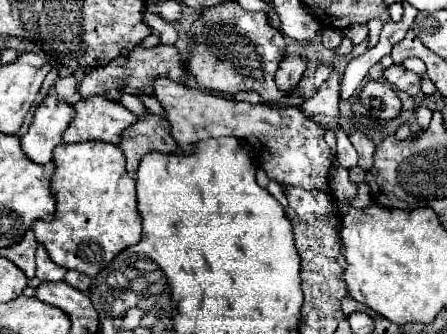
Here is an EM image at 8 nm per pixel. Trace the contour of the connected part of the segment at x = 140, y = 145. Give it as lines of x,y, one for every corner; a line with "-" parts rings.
150,110
140,114
136,124
126,128
126,132
122,134
122,142
118,146
126,156
128,174
136,172
140,158
150,150
158,150
158,152
178,150
174,138
166,130
166,120
158,114
150,114

